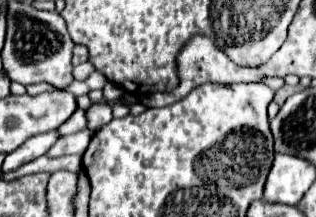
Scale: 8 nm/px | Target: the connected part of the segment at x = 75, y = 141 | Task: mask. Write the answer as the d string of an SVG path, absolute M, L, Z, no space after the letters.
M82 130L82 132L76 132L75 134L68 134L68 136L62 136L58 138L56 146L52 146L48 150L48 156L64 156L64 154L84 154L86 148L88 148L88 142L92 138L92 132L90 130Z

